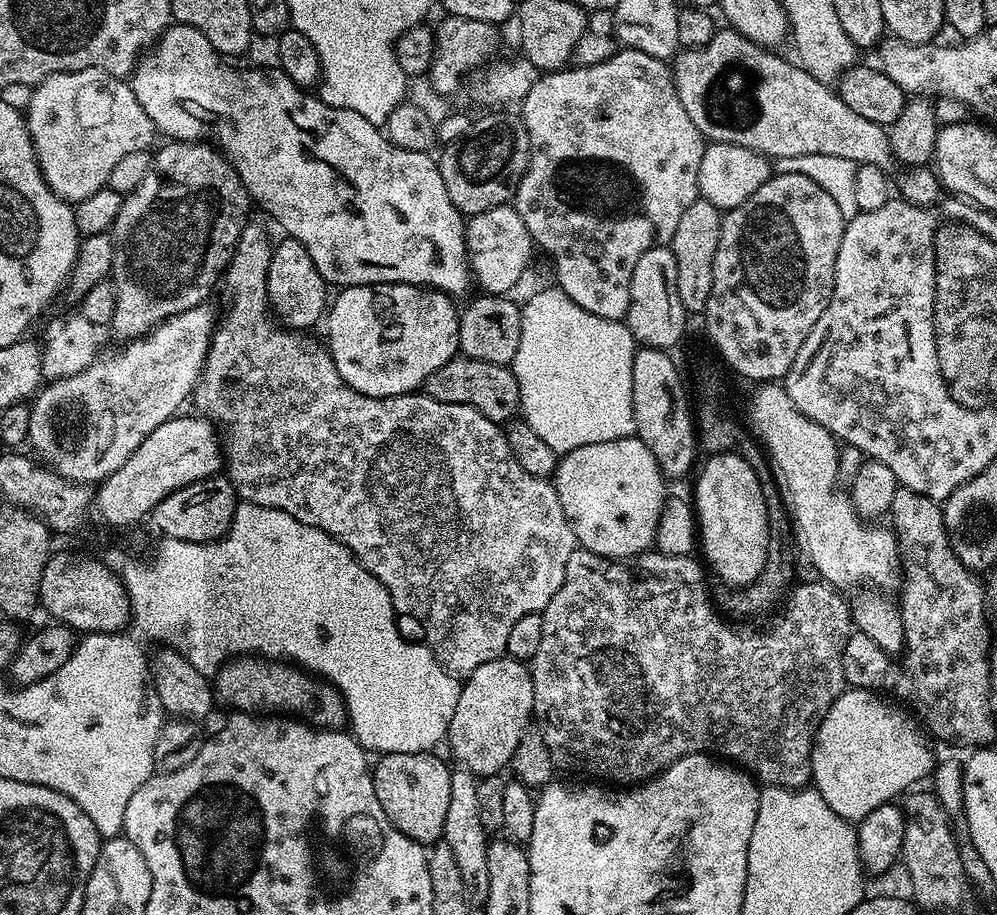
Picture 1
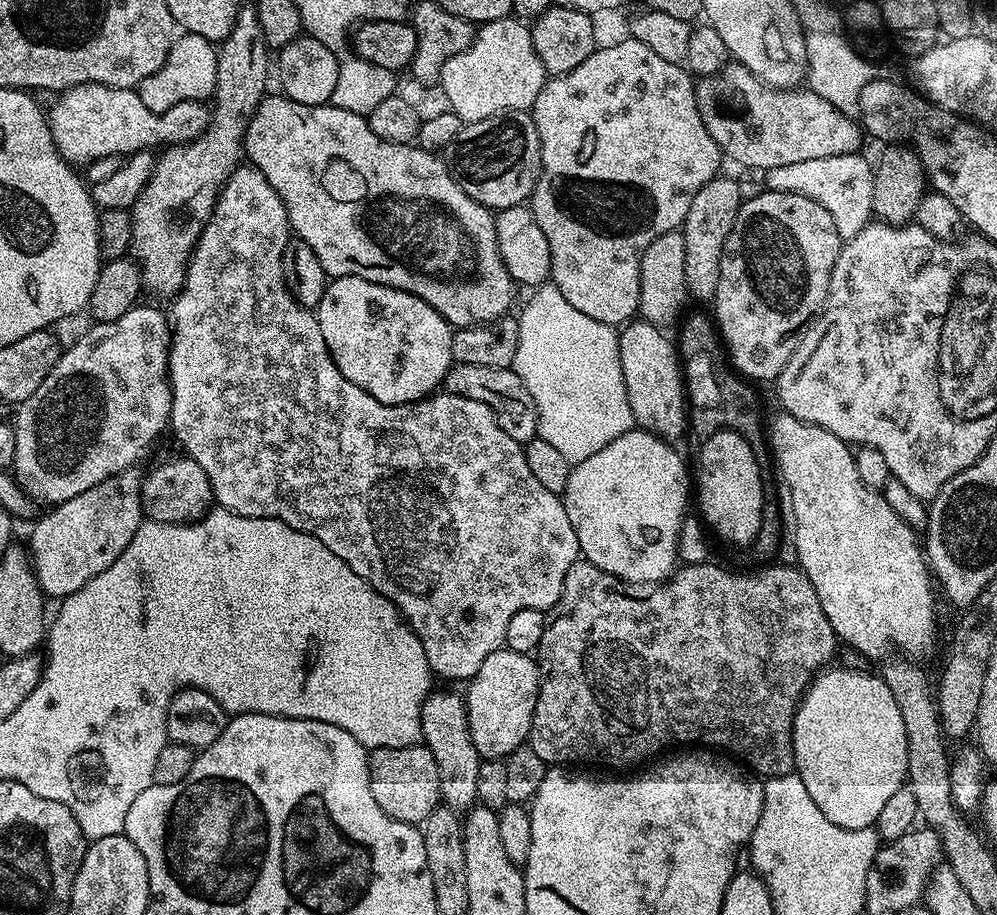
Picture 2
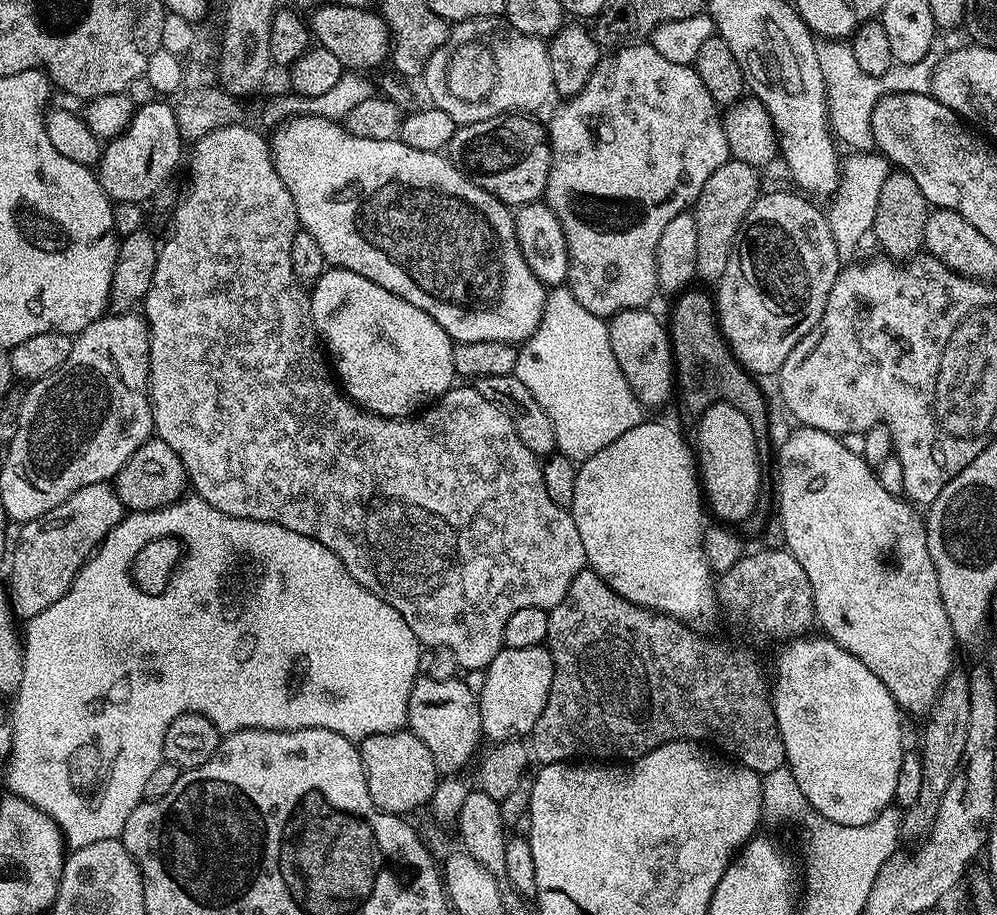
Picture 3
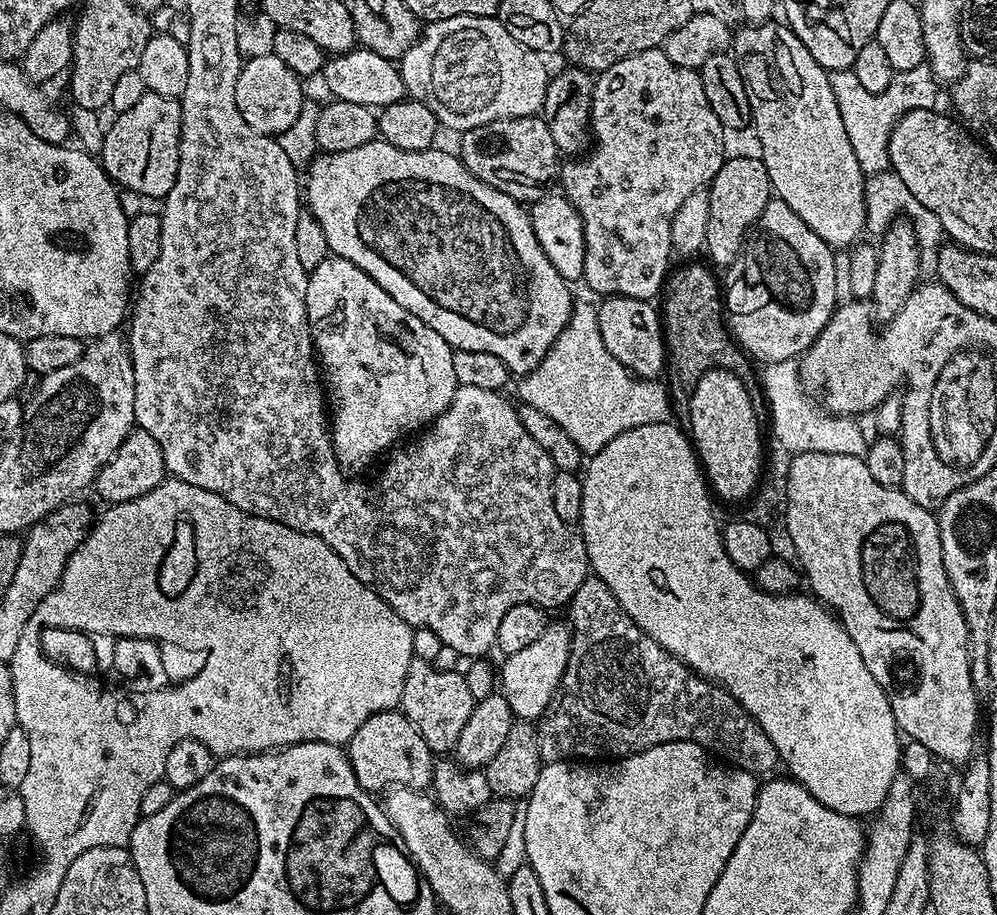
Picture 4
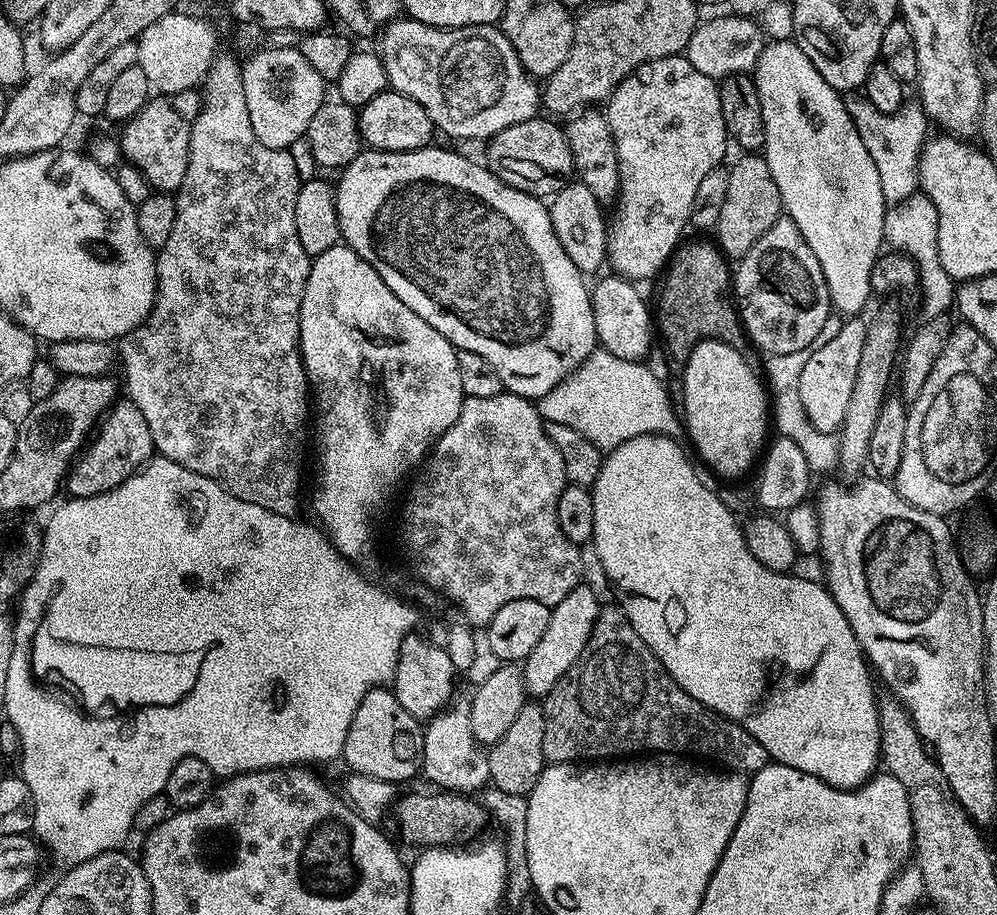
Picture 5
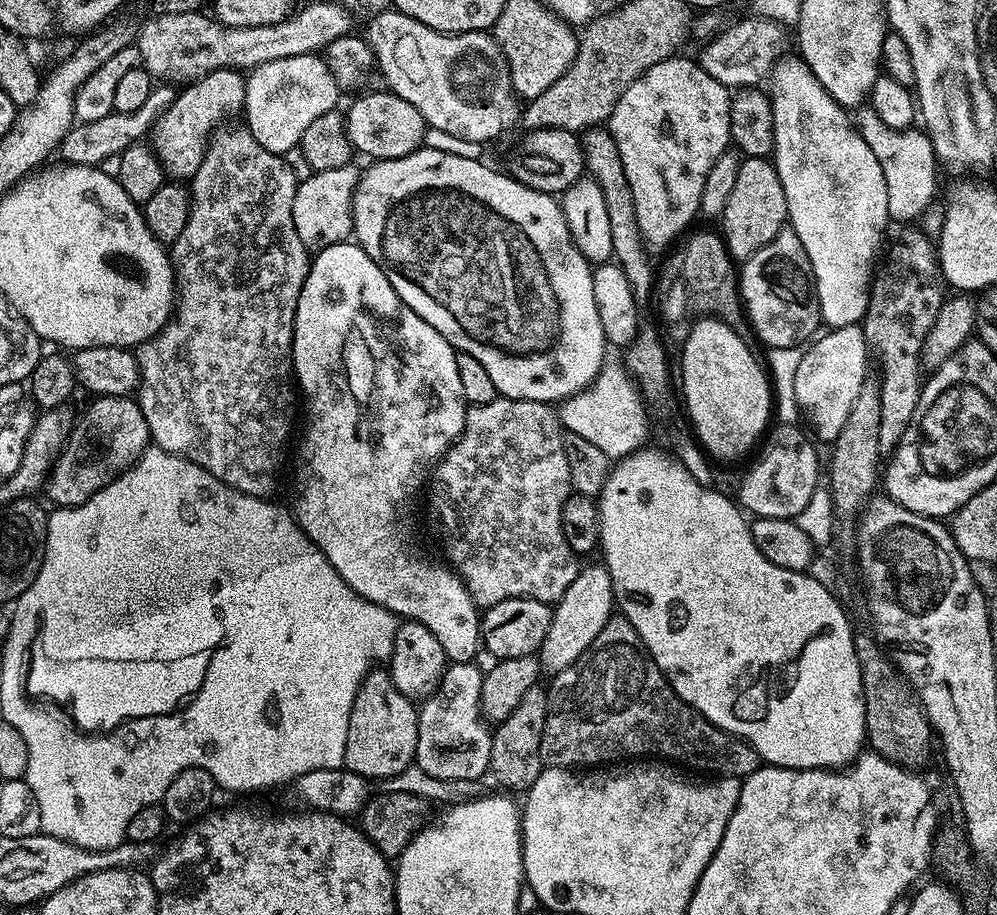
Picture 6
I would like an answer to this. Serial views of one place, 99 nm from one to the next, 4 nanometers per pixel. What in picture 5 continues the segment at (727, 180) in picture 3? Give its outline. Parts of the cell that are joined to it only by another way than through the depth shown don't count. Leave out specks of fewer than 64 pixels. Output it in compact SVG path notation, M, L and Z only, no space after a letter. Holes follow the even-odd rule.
M744 154L736 165L728 168L726 202L722 202L722 214L718 214L714 229L715 243L729 261L738 262L781 215L778 186L774 186L770 166L764 161L763 155Z

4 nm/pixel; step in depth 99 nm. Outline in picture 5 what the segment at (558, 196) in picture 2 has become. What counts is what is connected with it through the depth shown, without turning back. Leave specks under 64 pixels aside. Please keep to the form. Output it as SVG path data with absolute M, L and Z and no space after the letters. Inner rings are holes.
M687 55L658 58L646 62L615 88L606 101L606 115L620 167L620 194L615 205L616 217L613 220L611 217L608 224L606 264L615 275L641 282L661 275L681 243L684 227L689 227L694 194L702 178L725 163L724 151L730 145L730 137L724 125L720 89L712 77L690 66Z

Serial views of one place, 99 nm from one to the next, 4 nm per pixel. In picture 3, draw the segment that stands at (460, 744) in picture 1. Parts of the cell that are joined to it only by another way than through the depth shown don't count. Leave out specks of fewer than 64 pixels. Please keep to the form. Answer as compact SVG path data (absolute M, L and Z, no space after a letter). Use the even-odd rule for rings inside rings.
M525 646L522 650L503 647L489 662L483 676L484 685L478 688L481 733L492 742L527 737L546 706L550 682L554 682L554 662L547 647Z

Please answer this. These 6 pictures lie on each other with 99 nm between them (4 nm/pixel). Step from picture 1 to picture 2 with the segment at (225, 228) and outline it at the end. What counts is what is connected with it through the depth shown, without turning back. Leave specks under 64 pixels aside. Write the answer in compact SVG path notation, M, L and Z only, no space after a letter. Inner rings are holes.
M244 6L241 7L236 21L234 22L234 28L230 30L230 34L219 45L216 54L216 90L214 93L214 101L216 100L216 106L211 109L211 116L209 118L208 128L204 132L198 134L192 141L186 141L185 144L174 144L163 149L164 160L157 159L152 166L152 177L150 182L146 182L146 186L142 190L142 194L138 194L138 198L132 203L130 209L132 213L132 246L130 249L131 259L135 260L140 265L140 278L145 289L148 288L156 296L165 296L165 298L171 298L184 287L184 275L188 269L188 260L192 256L192 250L196 247L198 238L200 237L200 231L204 228L204 223L212 216L212 211L216 205L216 200L220 196L220 189L223 188L225 182L228 180L228 176L234 169L241 163L242 153L244 151L244 131L248 128L248 121L251 120L253 113L256 112L257 105L264 99L266 95L266 89L264 87L268 84L268 70L270 74L270 62L268 66L268 52L270 52L270 46L264 41L264 35L262 34L262 26L258 22L258 14L255 7Z

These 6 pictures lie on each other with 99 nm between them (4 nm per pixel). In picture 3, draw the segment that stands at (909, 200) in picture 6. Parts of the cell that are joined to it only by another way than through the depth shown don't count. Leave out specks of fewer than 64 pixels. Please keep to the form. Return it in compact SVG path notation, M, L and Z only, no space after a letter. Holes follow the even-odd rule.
M942 32L936 35L934 42L931 43L931 50L926 54L926 58L921 62L914 63L893 63L891 70L881 76L866 74L862 66L855 61L854 52L851 45L843 41L822 40L816 45L816 53L818 54L818 66L821 67L823 84L826 86L827 102L828 102L828 121L832 127L833 135L844 145L850 147L848 149L856 152L871 151L875 144L873 142L873 114L874 106L882 97L888 96L890 93L929 93L932 89L934 70L937 69L938 63L956 47L959 47L957 33Z

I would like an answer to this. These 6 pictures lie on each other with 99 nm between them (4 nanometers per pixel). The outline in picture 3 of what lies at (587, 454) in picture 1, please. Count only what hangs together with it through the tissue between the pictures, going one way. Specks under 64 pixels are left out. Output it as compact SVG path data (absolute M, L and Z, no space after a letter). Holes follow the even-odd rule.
M645 422L634 426L630 430L626 430L626 434L622 434L622 438L614 438L614 442L610 442L610 446L598 450L598 454L594 454L589 460L583 461L576 470L574 502L570 511L574 518L574 526L578 530L579 536L582 537L582 550L586 550L587 567L591 571L597 572L622 598L626 598L632 604L649 608L652 612L662 612L665 616L673 616L674 619L682 620L689 626L708 624L715 618L716 608L718 612L718 601L716 599L714 573L704 553L704 530L706 527L704 512L706 516L706 508L702 503L702 485L698 475L698 460L690 447L689 441L687 444L670 425Z

